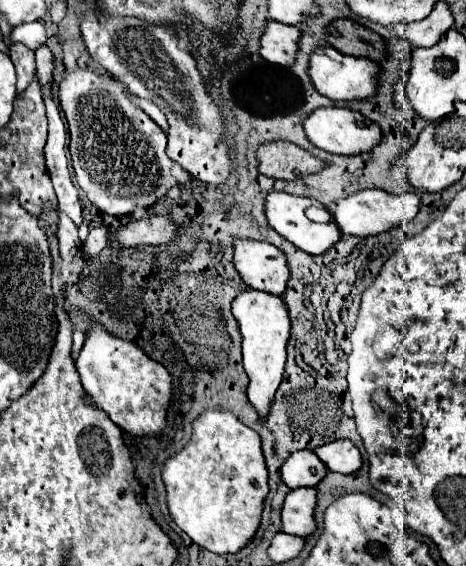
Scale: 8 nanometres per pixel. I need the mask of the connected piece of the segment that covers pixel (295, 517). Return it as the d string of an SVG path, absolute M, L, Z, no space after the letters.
M314 488L290 490L282 506L282 530L294 536L314 534L316 530L314 508L316 508Z

